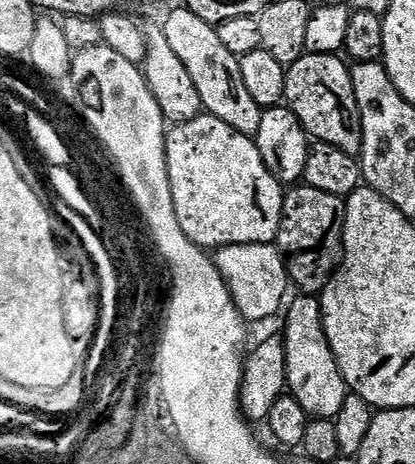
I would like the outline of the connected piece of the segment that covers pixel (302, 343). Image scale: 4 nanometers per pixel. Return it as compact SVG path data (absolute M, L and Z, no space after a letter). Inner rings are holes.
M305 295L295 296L295 301L289 302L286 313L286 333L284 340L286 343L286 387L289 396L299 401L300 407L309 414L311 418L329 418L337 417L338 412L344 405L348 394L346 380L342 377L340 367L336 363L336 355L332 355L328 335L324 331L322 322L322 303L318 297L307 297Z

